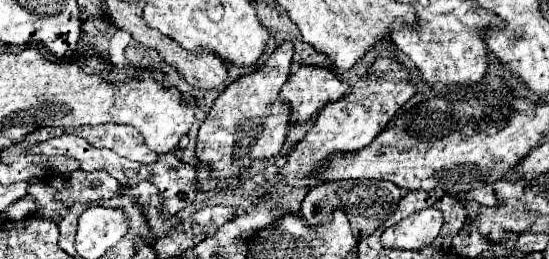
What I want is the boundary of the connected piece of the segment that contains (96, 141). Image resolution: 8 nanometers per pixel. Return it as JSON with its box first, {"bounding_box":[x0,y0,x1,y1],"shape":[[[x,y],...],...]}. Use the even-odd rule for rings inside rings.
{"bounding_box":[73,125,159,163],"shape":[[[97,125],[97,127],[77,127],[73,129],[77,137],[83,137],[93,147],[105,147],[115,151],[121,157],[127,157],[137,163],[155,163],[159,153],[151,151],[141,133],[129,125]]]}

